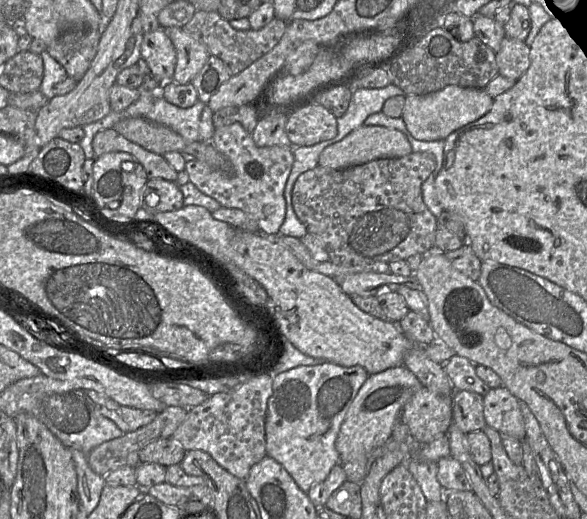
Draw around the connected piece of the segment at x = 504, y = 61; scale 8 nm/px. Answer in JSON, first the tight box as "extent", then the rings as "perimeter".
{"extent":[495,36,530,80],"perimeter":[[[505,36],[495,55],[499,74],[514,80],[519,79],[530,66],[530,50],[530,45],[525,41]]]}

